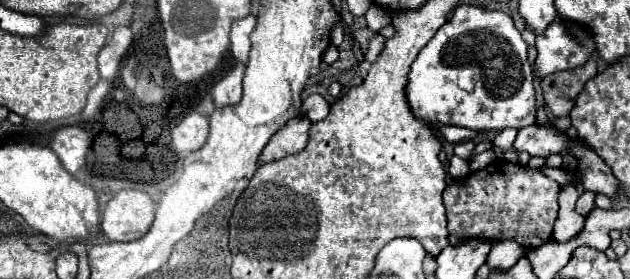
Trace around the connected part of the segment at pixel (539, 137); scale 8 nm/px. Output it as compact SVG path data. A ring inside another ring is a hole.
M534 125L534 127L520 129L514 145L518 151L526 151L536 157L550 157L554 153L564 153L568 147L568 139L566 135L554 129L544 129Z

